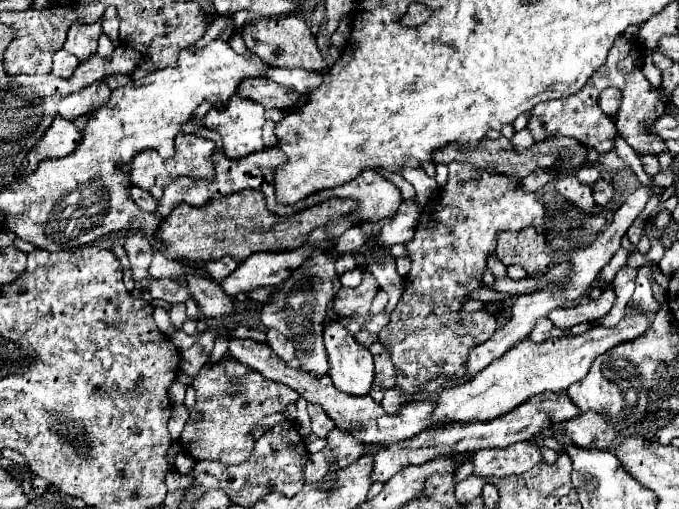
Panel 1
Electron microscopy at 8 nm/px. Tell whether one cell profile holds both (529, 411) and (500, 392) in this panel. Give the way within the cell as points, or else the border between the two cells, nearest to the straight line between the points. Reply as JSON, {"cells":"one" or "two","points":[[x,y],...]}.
{"cells":"two","points":[[492,420],[499,418],[502,414],[507,414],[510,410],[515,410],[516,406],[527,402],[528,398],[532,398],[536,394],[549,392]]}

